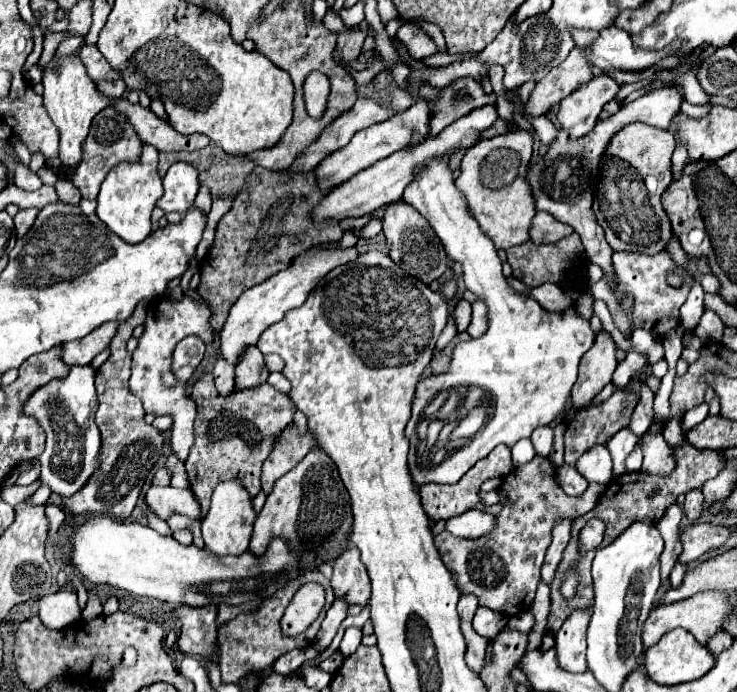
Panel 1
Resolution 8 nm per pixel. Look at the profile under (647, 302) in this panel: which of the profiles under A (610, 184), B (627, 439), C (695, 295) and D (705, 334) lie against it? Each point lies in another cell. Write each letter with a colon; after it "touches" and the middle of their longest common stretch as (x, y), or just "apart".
A: touches (639, 252)
B: apart
C: touches (685, 299)
D: apart

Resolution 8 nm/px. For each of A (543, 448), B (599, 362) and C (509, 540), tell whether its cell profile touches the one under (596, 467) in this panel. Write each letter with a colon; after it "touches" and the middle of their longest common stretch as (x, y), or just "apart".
A: apart
B: apart
C: touches (597, 483)

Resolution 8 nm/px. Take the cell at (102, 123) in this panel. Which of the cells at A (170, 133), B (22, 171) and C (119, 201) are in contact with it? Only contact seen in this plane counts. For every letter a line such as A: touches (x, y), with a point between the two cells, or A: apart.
A: touches (129, 122)
B: apart
C: touches (117, 165)

